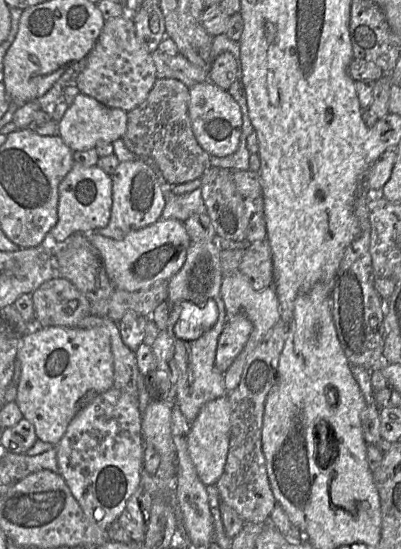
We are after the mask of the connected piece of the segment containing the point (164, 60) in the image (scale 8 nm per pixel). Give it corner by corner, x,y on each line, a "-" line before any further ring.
156,49
152,53
156,67
156,78
179,80
188,88
208,80
209,70
190,63
183,55
169,56

